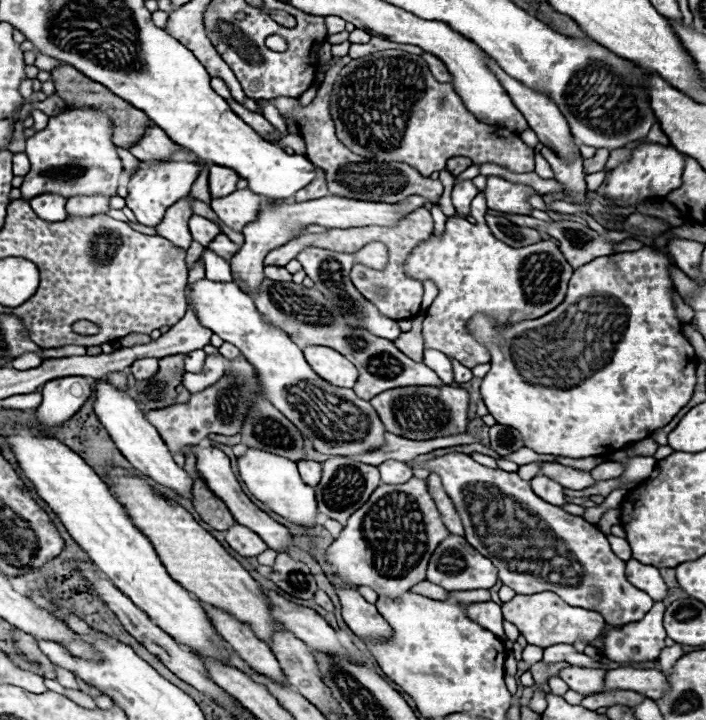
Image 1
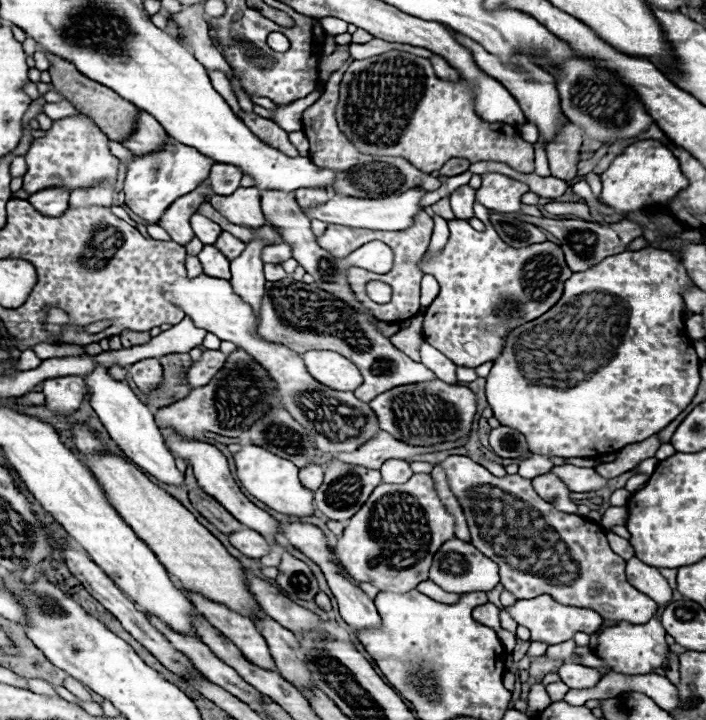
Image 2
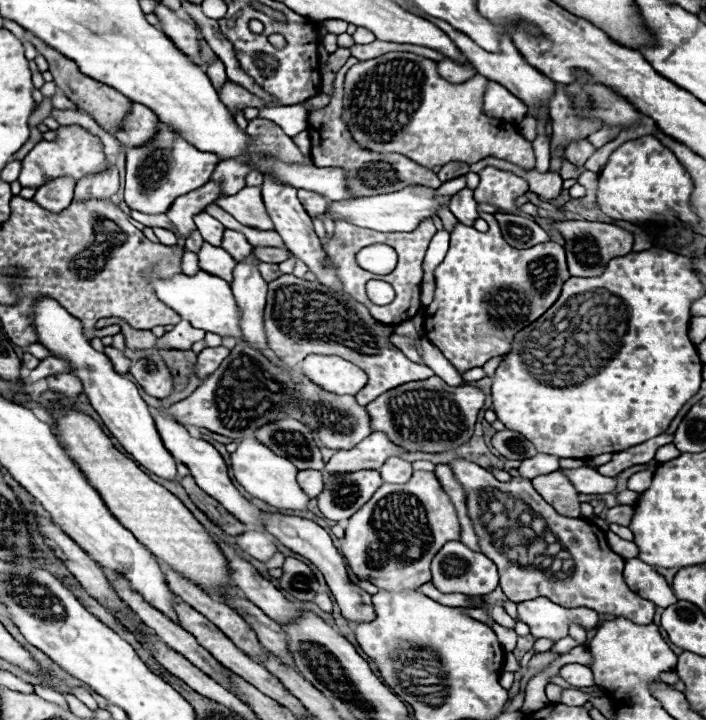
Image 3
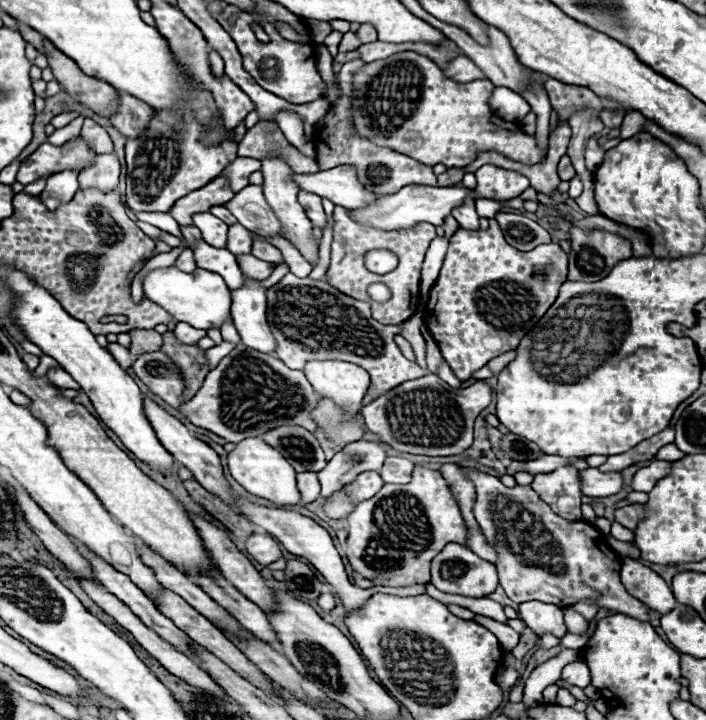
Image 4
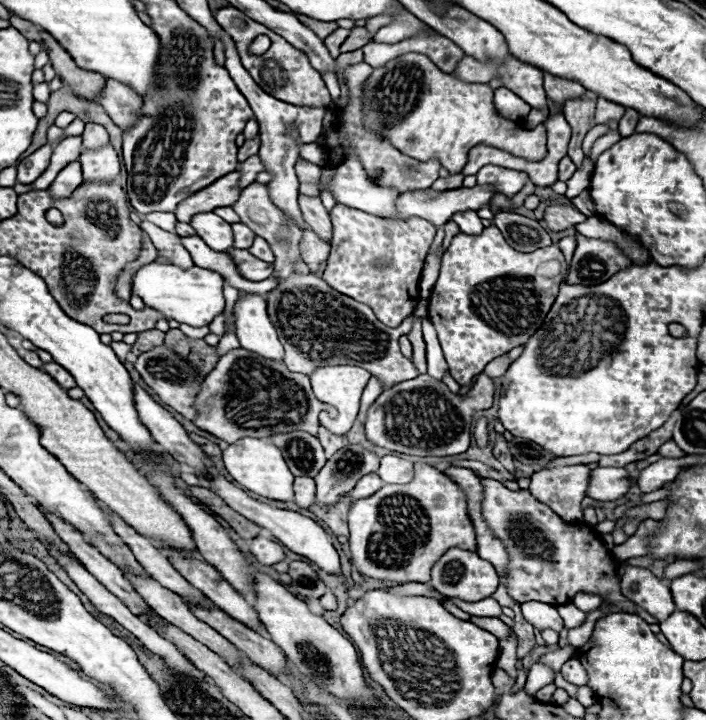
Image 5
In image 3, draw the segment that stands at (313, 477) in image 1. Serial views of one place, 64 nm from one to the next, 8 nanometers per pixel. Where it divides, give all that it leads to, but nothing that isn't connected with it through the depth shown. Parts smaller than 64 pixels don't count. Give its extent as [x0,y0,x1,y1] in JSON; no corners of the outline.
[298,470,322,498]

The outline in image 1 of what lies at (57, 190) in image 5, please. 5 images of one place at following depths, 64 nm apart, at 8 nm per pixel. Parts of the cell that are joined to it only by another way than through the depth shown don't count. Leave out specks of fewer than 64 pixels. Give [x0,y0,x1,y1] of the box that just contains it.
[30,194,66,222]

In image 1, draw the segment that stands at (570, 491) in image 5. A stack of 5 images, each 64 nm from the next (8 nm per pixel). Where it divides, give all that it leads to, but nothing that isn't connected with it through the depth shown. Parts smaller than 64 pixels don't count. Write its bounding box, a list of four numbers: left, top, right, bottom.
[530,474,566,508]

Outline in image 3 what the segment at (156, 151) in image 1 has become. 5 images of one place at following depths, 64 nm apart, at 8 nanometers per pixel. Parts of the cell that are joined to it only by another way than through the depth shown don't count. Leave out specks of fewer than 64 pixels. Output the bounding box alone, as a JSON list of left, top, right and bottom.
[114,102,158,146]

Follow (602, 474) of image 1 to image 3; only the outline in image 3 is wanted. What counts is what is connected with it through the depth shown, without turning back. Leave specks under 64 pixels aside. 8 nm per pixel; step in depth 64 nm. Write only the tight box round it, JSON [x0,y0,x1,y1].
[598,434,674,476]

